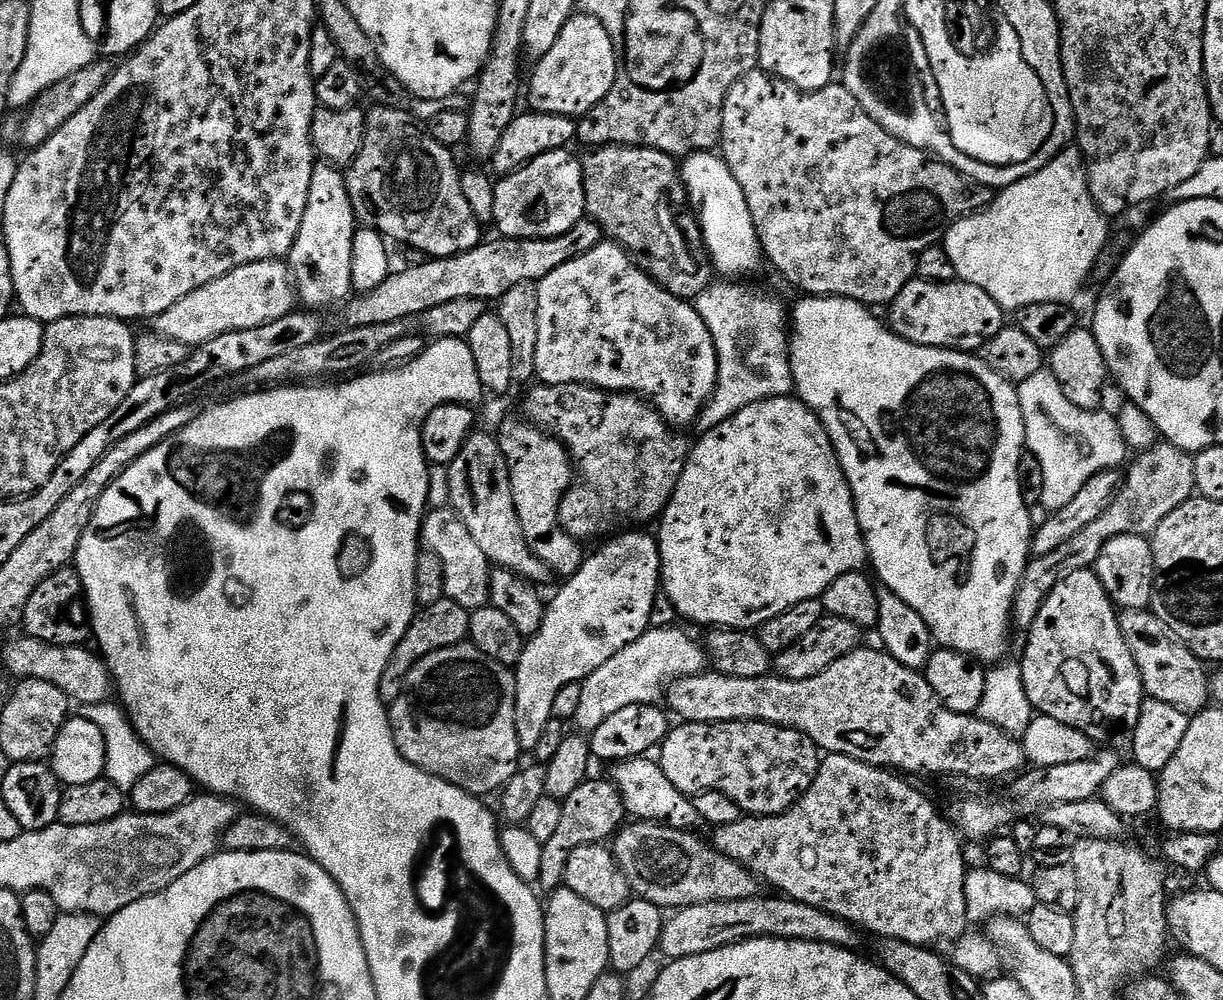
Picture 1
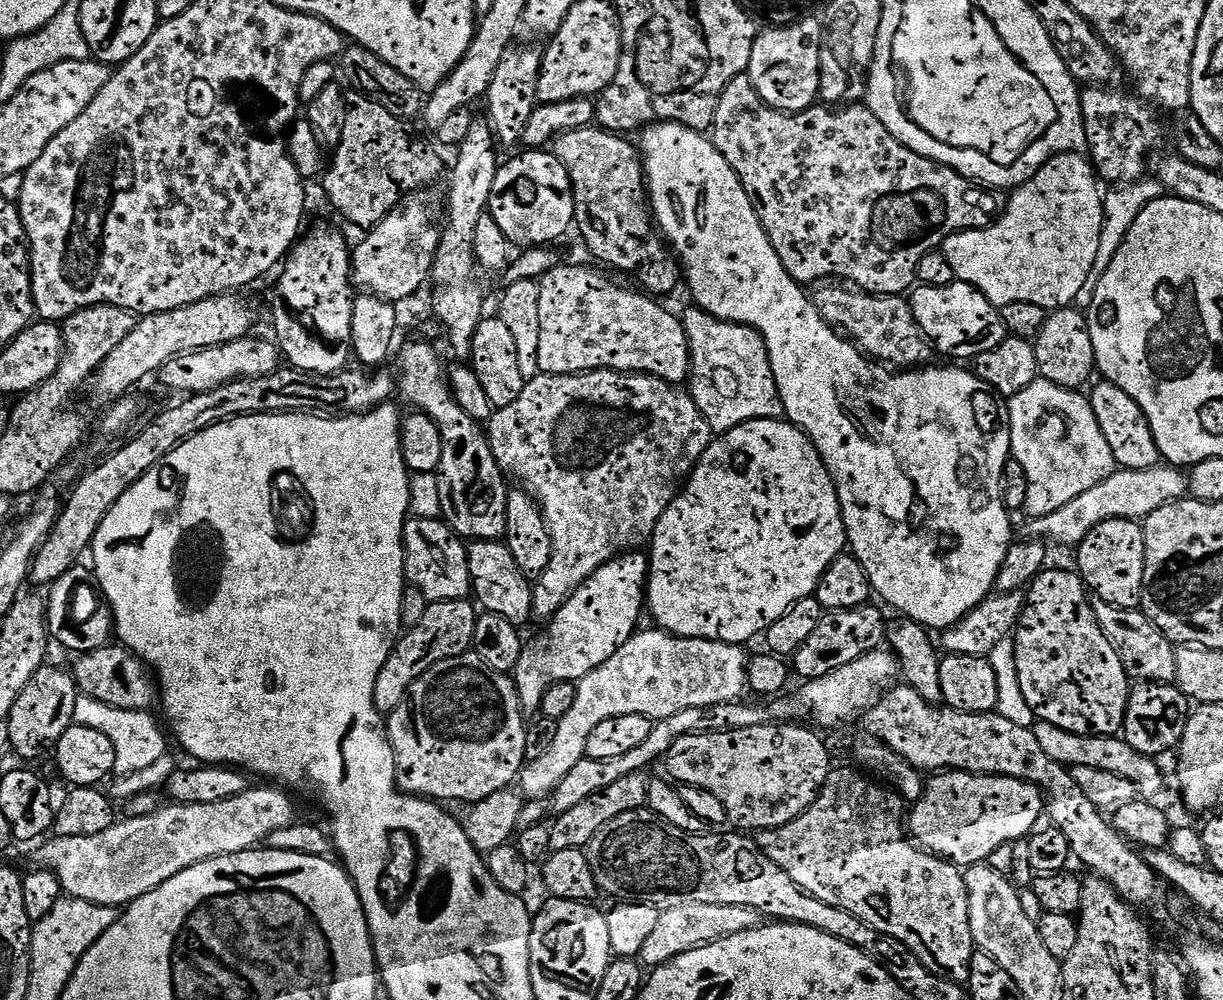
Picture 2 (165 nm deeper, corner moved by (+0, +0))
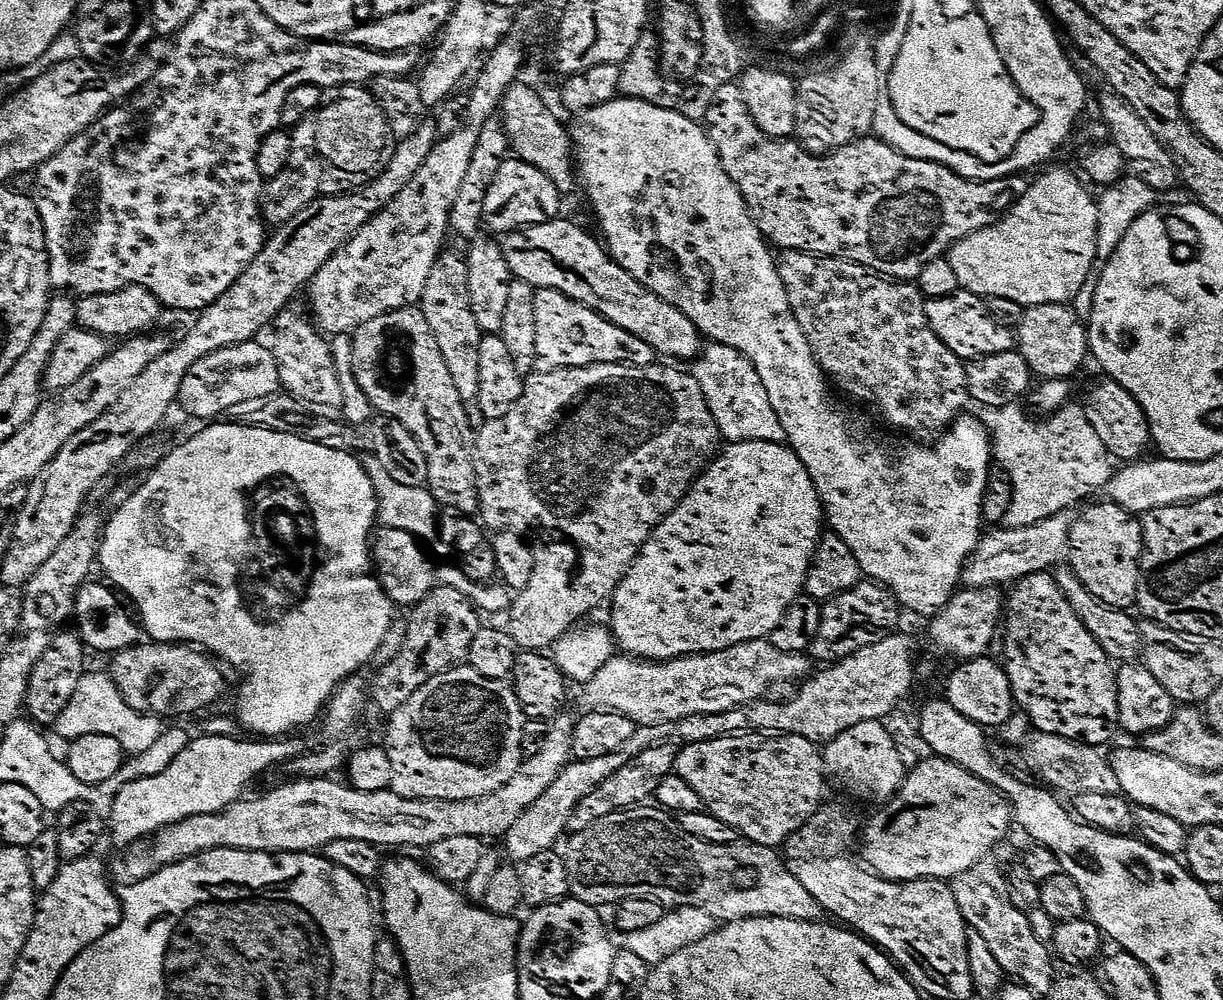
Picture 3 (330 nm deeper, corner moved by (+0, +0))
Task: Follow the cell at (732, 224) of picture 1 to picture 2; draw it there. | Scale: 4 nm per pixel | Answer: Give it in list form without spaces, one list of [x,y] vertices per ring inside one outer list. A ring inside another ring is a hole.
[[[657,122],[651,125],[644,134],[642,159],[648,202],[655,227],[661,236],[670,241],[671,247],[682,265],[682,276],[686,281],[686,288],[688,284],[693,298],[696,299],[693,300],[695,307],[702,309],[703,312],[709,312],[719,320],[729,320],[735,324],[749,324],[751,328],[760,333],[760,337],[766,342],[783,415],[812,439],[826,470],[831,474],[834,486],[838,490],[838,502],[842,506],[842,518],[848,535],[848,548],[851,555],[855,556],[858,562],[862,562],[872,583],[873,593],[877,597],[881,596],[890,607],[897,608],[901,617],[912,620],[916,624],[922,624],[929,630],[952,628],[958,621],[970,615],[979,604],[993,595],[996,579],[1000,577],[1000,568],[1004,564],[1008,548],[1014,543],[1013,517],[1004,504],[1004,471],[1012,454],[1012,435],[1008,426],[1008,414],[976,414],[974,412],[976,398],[980,402],[982,394],[980,394],[978,384],[974,382],[975,371],[964,369],[967,367],[917,366],[911,370],[893,370],[861,352],[851,340],[828,325],[817,310],[815,303],[809,297],[808,300],[804,297],[805,289],[797,284],[794,278],[790,278],[790,274],[782,266],[782,258],[778,258],[774,246],[770,246],[770,238],[764,227],[761,226],[758,214],[754,210],[742,182],[736,176],[730,162],[726,162],[726,158],[722,158],[722,154],[716,149],[716,145],[712,143],[711,139],[707,135],[695,132],[692,128],[684,128],[680,124],[667,122]],[[934,416],[940,418],[942,422],[946,422],[946,424],[938,426],[940,436],[944,440],[942,442],[944,448],[934,448]]]

